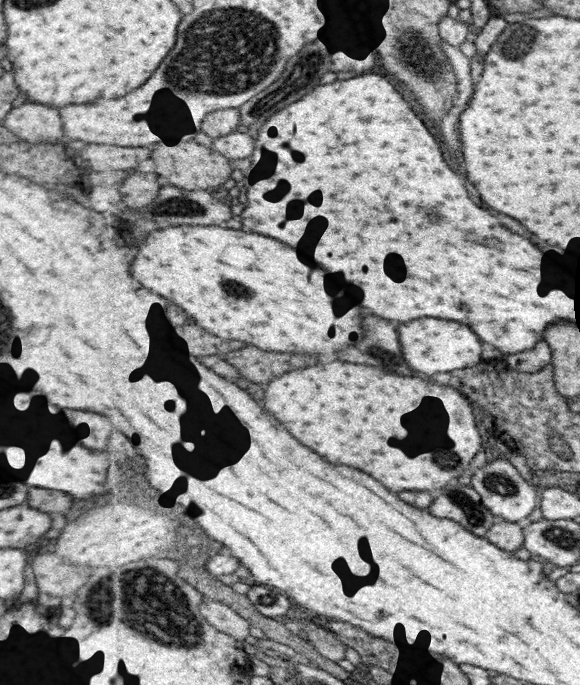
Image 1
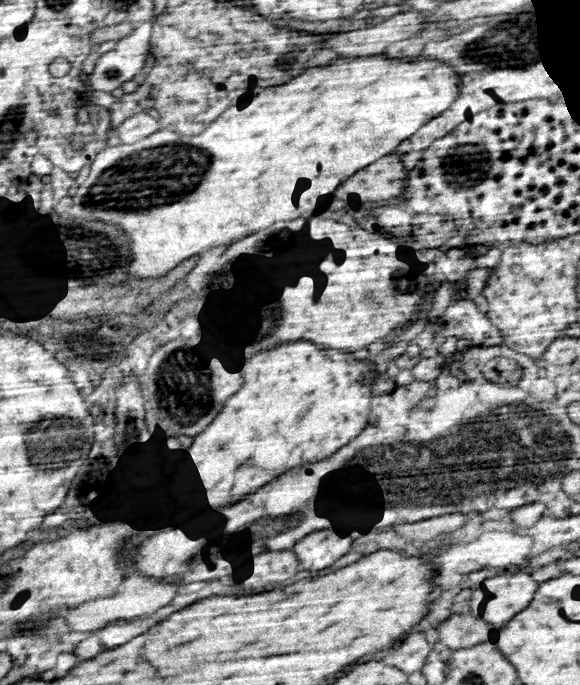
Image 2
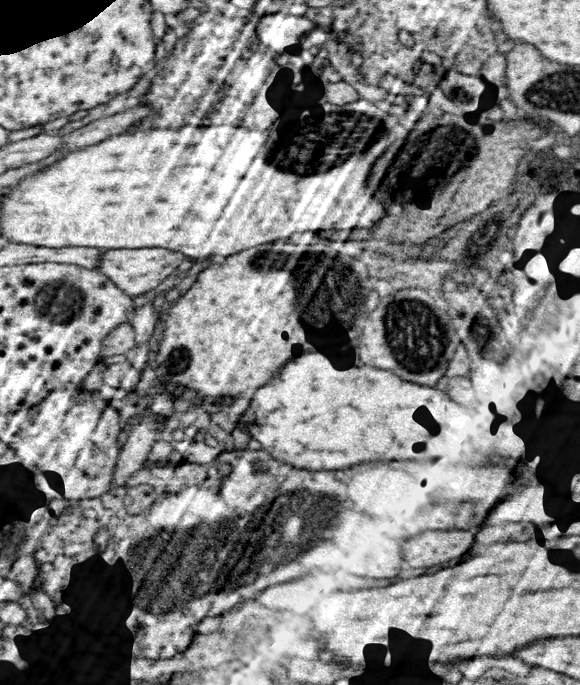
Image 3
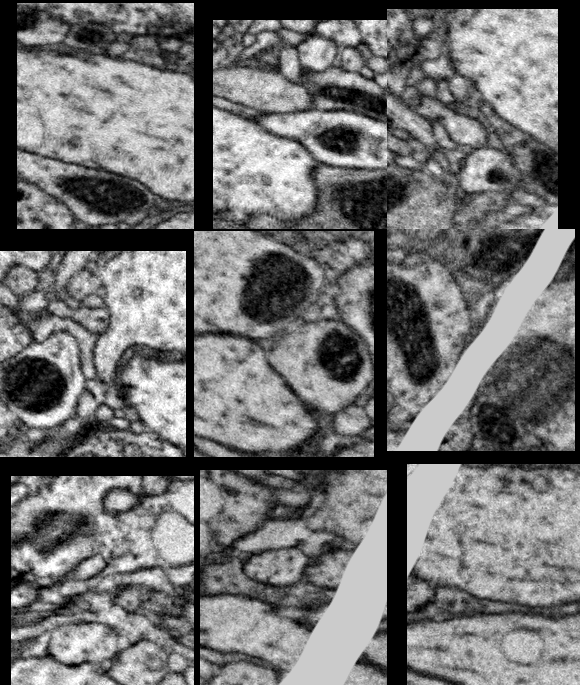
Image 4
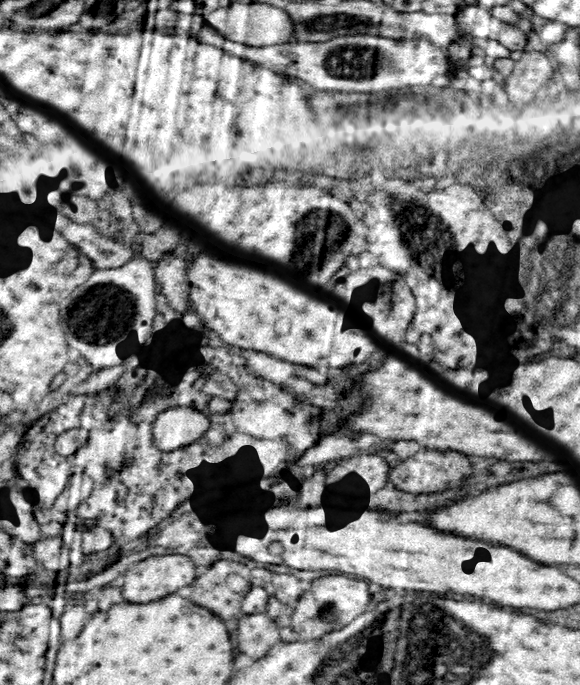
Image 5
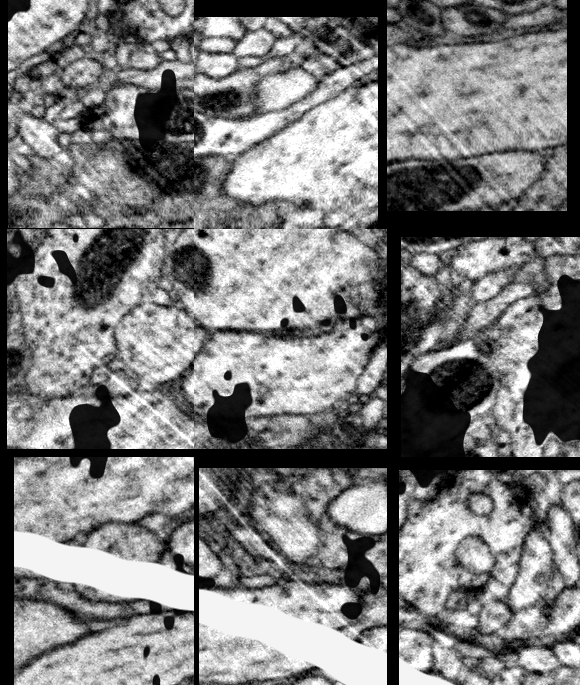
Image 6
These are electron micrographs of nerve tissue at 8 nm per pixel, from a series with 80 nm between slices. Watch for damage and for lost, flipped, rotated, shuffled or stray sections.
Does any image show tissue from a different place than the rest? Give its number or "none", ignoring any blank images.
1

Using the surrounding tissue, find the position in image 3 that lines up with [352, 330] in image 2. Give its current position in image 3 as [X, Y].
[246, 377]

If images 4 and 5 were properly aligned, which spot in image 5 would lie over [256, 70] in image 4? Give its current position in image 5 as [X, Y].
[252, 2]

